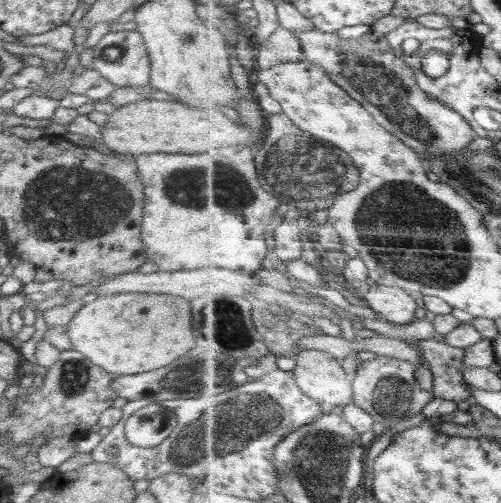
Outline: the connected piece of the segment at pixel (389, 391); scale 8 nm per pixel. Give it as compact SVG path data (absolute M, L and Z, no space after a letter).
M381 356L365 362L358 369L354 381L354 398L352 403L365 409L375 423L381 423L386 430L399 425L401 421L423 414L424 409L438 398L431 390L425 390L418 381L418 365L411 361Z

